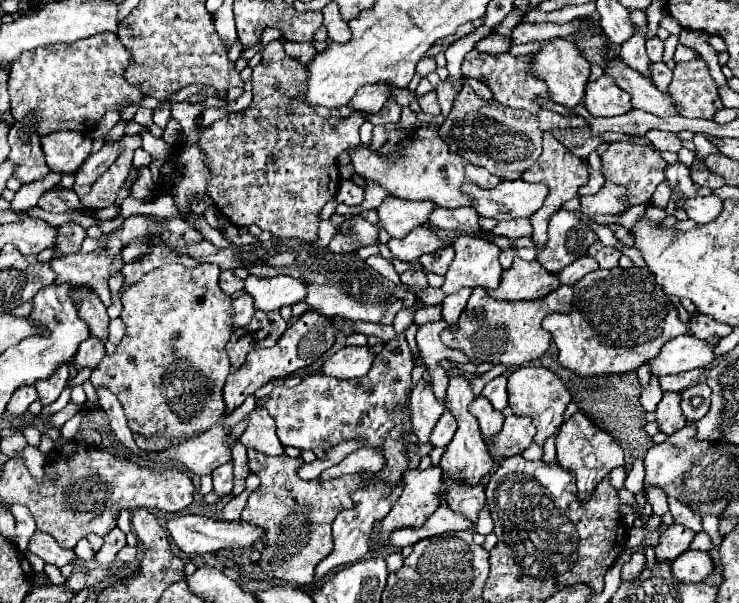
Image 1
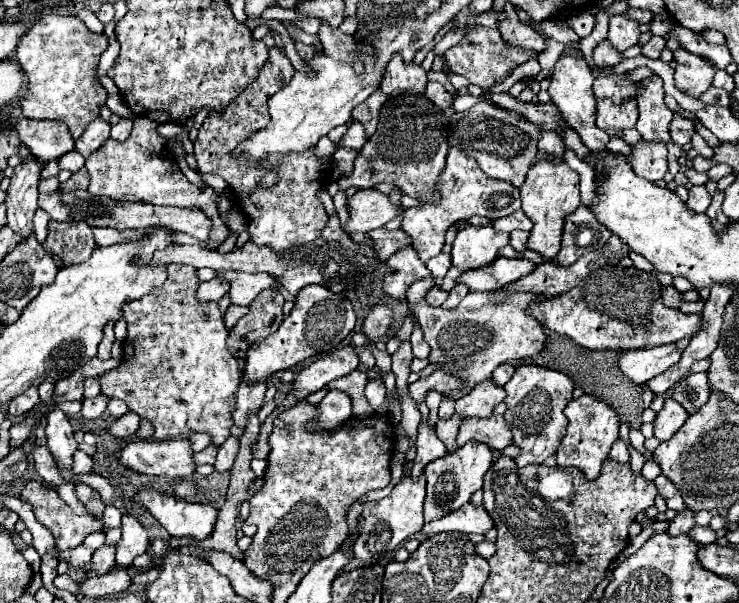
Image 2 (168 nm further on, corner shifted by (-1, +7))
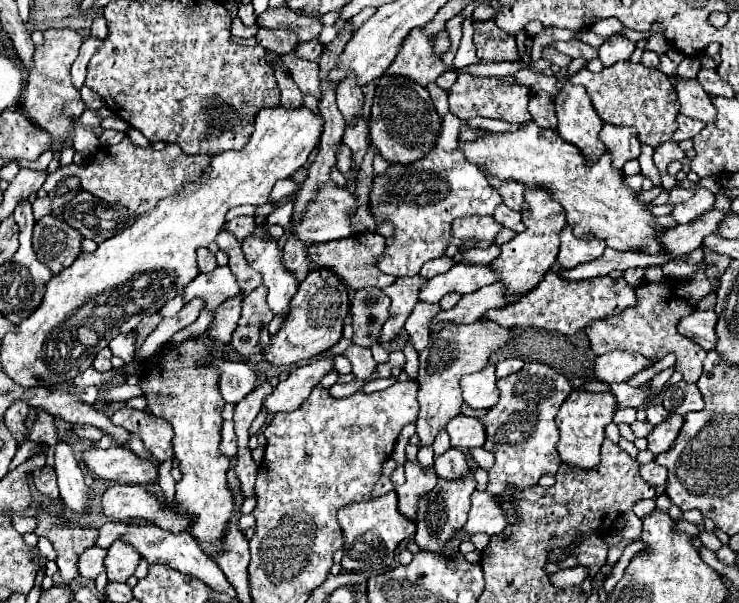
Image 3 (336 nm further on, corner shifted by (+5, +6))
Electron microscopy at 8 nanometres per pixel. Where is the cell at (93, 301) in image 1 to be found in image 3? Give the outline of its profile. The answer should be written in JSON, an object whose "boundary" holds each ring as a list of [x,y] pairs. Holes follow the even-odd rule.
{"boundary":[[[104,347],[104,349],[102,349],[102,353],[98,353],[98,355],[96,355],[96,359],[94,359],[94,369],[96,369],[96,371],[100,371],[100,373],[104,373],[104,371],[112,369],[112,365],[110,365],[110,357],[112,357],[110,347]]]}

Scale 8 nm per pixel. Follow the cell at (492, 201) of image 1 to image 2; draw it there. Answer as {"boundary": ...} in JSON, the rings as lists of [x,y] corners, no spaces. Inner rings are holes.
{"boundary":[[[450,148],[446,156],[446,166],[438,176],[438,194],[440,198],[436,202],[426,202],[422,206],[404,210],[402,230],[412,238],[414,250],[422,262],[428,262],[430,258],[442,252],[444,234],[448,226],[452,226],[456,220],[478,214],[494,222],[520,208],[520,192],[508,182],[500,182],[500,180],[484,176],[476,160],[466,156],[460,148]]]}

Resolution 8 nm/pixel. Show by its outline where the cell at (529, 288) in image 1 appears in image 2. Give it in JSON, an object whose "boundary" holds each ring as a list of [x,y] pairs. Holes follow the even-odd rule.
{"boundary":[[[496,258],[496,264],[488,264],[488,268],[476,268],[476,272],[464,272],[460,276],[460,284],[466,284],[470,292],[490,292],[498,290],[514,280],[520,280],[528,272],[532,272],[534,264],[526,258]]]}

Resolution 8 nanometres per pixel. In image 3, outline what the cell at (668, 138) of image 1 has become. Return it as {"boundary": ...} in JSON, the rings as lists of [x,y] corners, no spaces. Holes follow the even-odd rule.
{"boundary":[[[678,115],[676,123],[678,123],[678,129],[672,135],[672,141],[676,141],[676,143],[680,143],[684,139],[692,139],[704,127],[704,123],[696,121],[696,119],[690,119],[686,115]]]}

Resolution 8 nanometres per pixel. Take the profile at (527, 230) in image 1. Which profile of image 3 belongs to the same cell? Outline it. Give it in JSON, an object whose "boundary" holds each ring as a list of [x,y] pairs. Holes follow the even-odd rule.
{"boundary":[[[500,205],[500,207],[494,211],[494,219],[496,219],[500,225],[504,225],[504,227],[508,227],[508,229],[516,231],[516,233],[520,233],[520,231],[524,231],[524,229],[526,229],[526,225],[522,223],[520,213],[518,213],[518,211],[508,209],[506,205]]]}

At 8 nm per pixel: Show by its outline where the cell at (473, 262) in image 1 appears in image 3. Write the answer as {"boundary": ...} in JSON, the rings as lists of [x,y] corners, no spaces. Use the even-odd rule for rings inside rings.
{"boundary":[[[462,217],[452,223],[452,235],[462,241],[458,253],[452,257],[454,263],[460,263],[470,249],[486,249],[496,243],[496,235],[502,229],[494,217]]]}

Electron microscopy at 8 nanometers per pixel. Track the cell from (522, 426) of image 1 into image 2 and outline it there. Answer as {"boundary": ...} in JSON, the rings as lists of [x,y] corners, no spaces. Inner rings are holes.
{"boundary":[[[492,414],[490,418],[462,418],[456,442],[464,446],[468,440],[482,442],[492,450],[502,450],[512,444],[512,432],[504,416]]]}

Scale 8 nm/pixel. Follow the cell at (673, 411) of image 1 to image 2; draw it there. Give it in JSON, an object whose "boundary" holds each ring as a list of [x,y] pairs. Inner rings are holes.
{"boundary":[[[668,398],[664,408],[658,412],[658,416],[654,420],[654,436],[660,442],[670,440],[682,428],[682,424],[688,420],[688,416],[690,414],[674,398]]]}

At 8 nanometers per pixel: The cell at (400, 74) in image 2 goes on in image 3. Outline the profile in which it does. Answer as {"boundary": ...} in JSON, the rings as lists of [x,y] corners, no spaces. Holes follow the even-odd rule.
{"boundary":[[[421,28],[410,31],[410,37],[404,39],[396,59],[386,69],[386,75],[398,75],[416,81],[418,85],[428,85],[438,75],[442,75],[446,65],[434,57],[430,37],[422,35]]]}

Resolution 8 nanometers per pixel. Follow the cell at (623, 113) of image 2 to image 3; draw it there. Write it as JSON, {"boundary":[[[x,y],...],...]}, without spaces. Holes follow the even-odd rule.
{"boundary":[[[604,123],[600,131],[600,141],[606,145],[606,149],[612,153],[614,167],[622,169],[622,165],[630,159],[636,159],[640,155],[640,141],[638,131],[626,125],[612,125]]]}

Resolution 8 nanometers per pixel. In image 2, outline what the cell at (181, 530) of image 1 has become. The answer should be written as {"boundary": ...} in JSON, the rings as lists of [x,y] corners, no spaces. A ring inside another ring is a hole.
{"boundary":[[[144,488],[132,496],[132,502],[150,512],[170,536],[192,536],[204,540],[216,522],[216,510],[210,504],[196,504],[154,488]]]}

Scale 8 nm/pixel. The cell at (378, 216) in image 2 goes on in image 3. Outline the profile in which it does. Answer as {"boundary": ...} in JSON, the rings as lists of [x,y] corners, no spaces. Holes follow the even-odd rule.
{"boundary":[[[332,181],[320,185],[318,197],[308,205],[296,235],[306,243],[326,243],[352,235],[356,197],[348,189],[338,189]]]}

